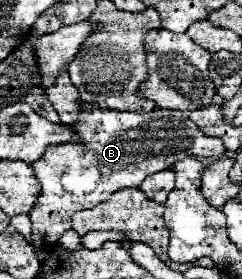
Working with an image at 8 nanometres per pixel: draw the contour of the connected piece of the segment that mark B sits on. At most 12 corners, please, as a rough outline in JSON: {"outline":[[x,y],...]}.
{"outline":[[80,104],[78,142],[32,164],[38,252],[72,214],[188,156],[222,156],[186,112]]}

